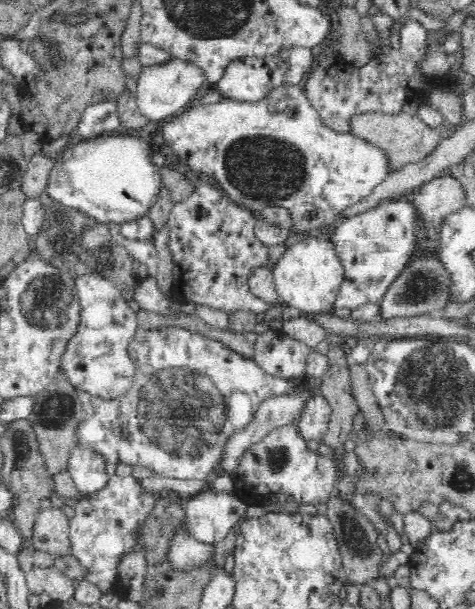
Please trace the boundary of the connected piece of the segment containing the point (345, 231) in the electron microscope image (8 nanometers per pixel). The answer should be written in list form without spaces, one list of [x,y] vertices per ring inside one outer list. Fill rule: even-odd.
[[[410,198],[382,202],[374,210],[368,210],[348,220],[337,221],[329,240],[334,243],[344,265],[345,278],[338,290],[334,308],[352,310],[368,303],[379,302],[415,249],[413,240],[418,223]]]

